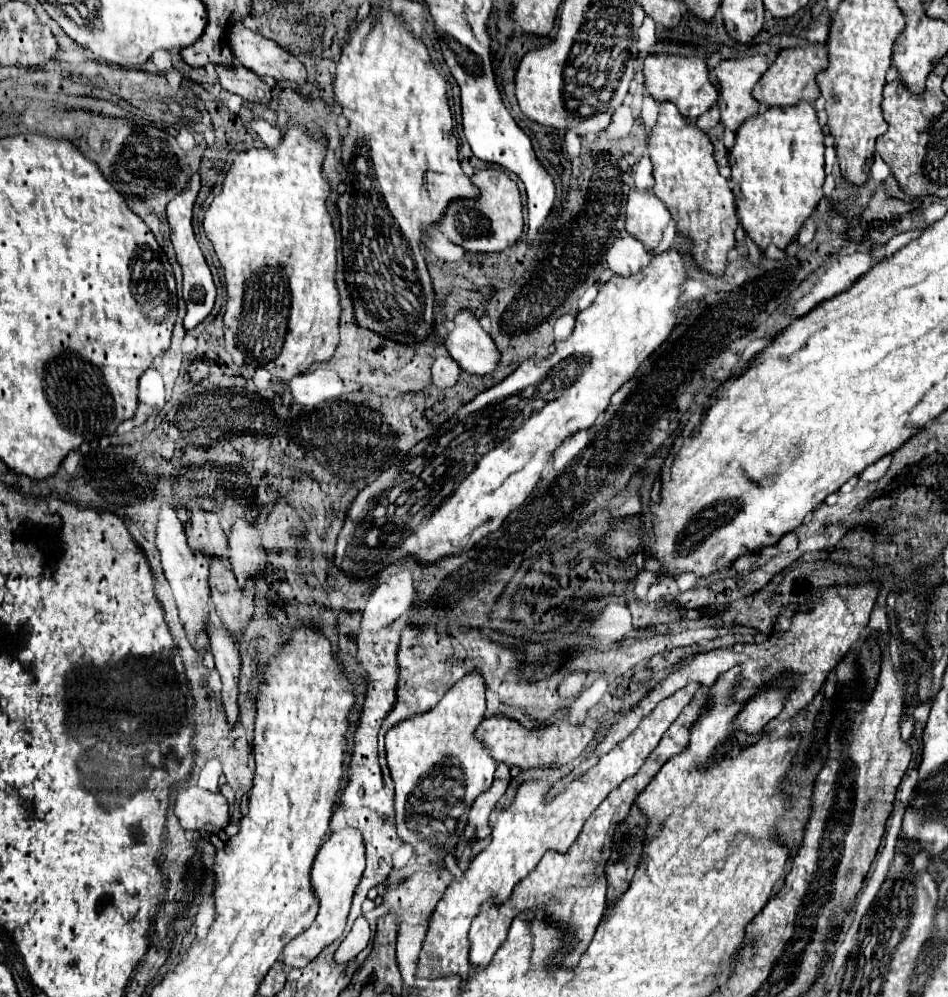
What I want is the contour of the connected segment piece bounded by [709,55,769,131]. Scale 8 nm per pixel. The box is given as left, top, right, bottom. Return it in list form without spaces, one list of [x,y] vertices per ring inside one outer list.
[[[753,55],[753,57],[745,57],[745,59],[725,59],[715,69],[711,69],[711,73],[709,73],[711,81],[715,83],[715,77],[717,77],[717,83],[719,83],[721,123],[727,125],[731,131],[735,131],[751,115],[759,113],[759,101],[755,97],[751,97],[751,91],[753,91],[755,83],[761,79],[761,75],[767,71],[767,67],[769,67],[767,55]]]

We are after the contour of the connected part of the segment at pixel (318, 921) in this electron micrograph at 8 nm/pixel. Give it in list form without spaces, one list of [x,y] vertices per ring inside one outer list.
[[[345,827],[337,833],[331,833],[329,839],[321,845],[313,863],[313,871],[311,871],[311,881],[319,897],[319,913],[313,921],[313,927],[309,927],[303,935],[297,935],[295,939],[291,939],[291,943],[287,943],[283,951],[283,963],[287,967],[305,967],[315,955],[319,955],[323,947],[339,939],[339,935],[345,929],[351,899],[363,875],[363,869],[365,869],[363,835],[359,835],[359,831],[355,831],[353,827]]]

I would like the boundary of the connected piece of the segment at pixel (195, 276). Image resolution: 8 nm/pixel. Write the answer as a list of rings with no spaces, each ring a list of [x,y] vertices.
[[[193,175],[189,185],[175,195],[173,201],[169,201],[167,205],[167,219],[169,219],[169,227],[171,227],[171,243],[175,247],[177,253],[177,261],[183,269],[183,299],[187,303],[187,315],[183,319],[185,329],[193,329],[197,327],[213,309],[215,303],[215,283],[211,277],[211,269],[203,257],[203,251],[195,239],[193,227],[191,227],[191,209],[195,203],[195,197],[199,193],[199,175]]]

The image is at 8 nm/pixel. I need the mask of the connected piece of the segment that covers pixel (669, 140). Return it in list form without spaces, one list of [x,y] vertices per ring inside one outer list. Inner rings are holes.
[[[663,101],[659,105],[659,119],[655,127],[651,129],[649,135],[649,145],[647,145],[651,163],[653,163],[653,193],[667,205],[671,211],[673,219],[677,221],[677,229],[695,241],[695,247],[691,249],[697,263],[707,269],[709,273],[721,275],[725,271],[725,261],[729,249],[735,245],[735,227],[737,227],[737,215],[735,215],[735,199],[733,193],[727,185],[727,179],[719,175],[719,167],[713,159],[713,143],[705,131],[697,127],[697,121],[691,121],[679,113],[679,109],[671,101]]]

